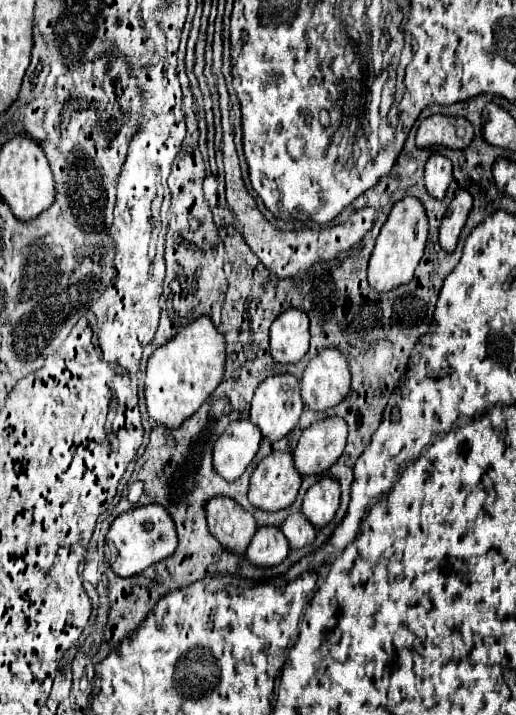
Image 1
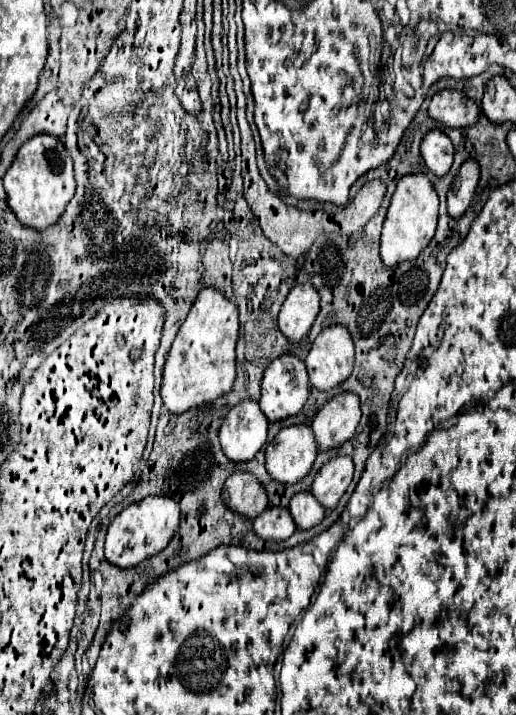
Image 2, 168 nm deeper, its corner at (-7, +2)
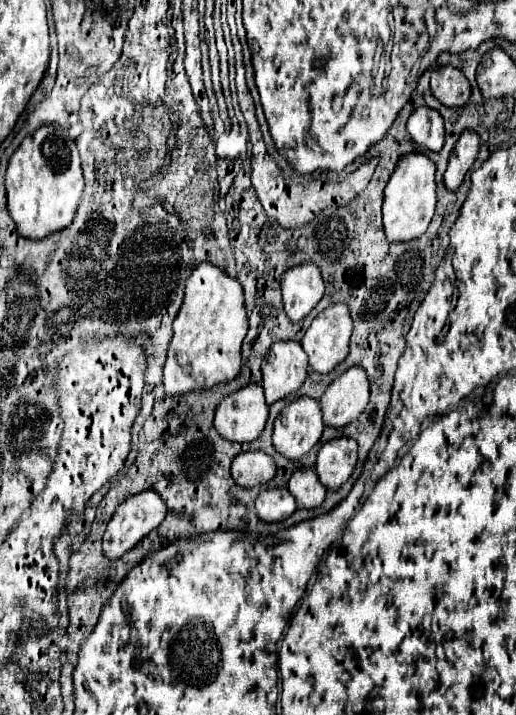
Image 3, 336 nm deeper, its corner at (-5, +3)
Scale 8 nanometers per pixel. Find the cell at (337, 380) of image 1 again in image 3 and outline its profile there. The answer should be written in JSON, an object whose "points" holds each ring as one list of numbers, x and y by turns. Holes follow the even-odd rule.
{"points":[[331,305,325,313,319,313,301,339,301,347,309,357,309,367,325,375,343,363,349,355,351,329,353,321,345,305]]}

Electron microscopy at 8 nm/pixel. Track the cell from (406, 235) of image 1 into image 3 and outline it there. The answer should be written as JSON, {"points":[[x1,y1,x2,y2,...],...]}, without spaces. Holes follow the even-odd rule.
{"points":[[409,153,403,155,397,163,387,187,385,187,385,203,383,203,383,229,389,243,413,241,419,239,435,213,435,165,425,155]]}

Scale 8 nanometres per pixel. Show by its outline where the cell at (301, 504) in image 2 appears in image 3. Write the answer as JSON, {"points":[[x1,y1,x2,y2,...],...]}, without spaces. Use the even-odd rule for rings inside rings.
{"points":[[297,469,291,479,289,479,289,491,293,493,295,501,297,501,297,507,303,507,303,509,315,509,323,503,325,499,325,487,321,485,317,473,313,469]]}

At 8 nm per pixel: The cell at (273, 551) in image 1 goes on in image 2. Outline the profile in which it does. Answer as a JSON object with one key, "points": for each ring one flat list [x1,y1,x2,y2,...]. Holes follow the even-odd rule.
{"points":[[269,506,253,520,253,528,259,538,267,542,279,542,287,540,295,530,295,520,291,518,291,512,281,506]]}

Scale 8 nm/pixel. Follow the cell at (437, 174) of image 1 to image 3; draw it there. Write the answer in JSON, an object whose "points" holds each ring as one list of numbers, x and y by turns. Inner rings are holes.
{"points":[[415,107,407,121,407,131,419,147,433,153,439,153,445,145,443,117,429,107]]}

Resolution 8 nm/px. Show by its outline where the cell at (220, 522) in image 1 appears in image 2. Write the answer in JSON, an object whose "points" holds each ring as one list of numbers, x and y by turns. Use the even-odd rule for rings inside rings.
{"points":[[247,472,231,474,231,478,227,478,223,500,229,508,247,518,259,516,269,506,267,492,263,490,263,486,259,486,259,480]]}

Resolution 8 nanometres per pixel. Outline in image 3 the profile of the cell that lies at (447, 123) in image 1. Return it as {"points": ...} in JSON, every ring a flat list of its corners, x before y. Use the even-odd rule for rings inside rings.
{"points":[[441,67,431,73,433,97,445,107,463,109,471,97,471,85,459,69]]}

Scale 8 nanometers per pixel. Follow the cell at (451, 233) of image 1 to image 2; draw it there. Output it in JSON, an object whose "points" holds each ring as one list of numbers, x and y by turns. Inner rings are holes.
{"points":[[467,160,461,164,459,174,455,176,449,192,447,192,447,210,457,220,469,208,471,198,475,194,479,182,479,164,475,160]]}

